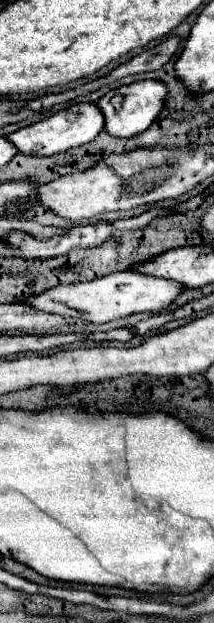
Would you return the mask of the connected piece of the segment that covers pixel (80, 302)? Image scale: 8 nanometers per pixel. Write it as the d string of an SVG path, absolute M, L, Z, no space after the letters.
M115 272L103 278L95 278L89 282L75 282L75 284L59 284L45 292L33 294L23 300L23 304L57 316L71 316L81 318L93 324L125 318L135 312L161 312L167 308L183 288L179 284L171 284L169 280L159 280L155 276L139 276L139 272Z

